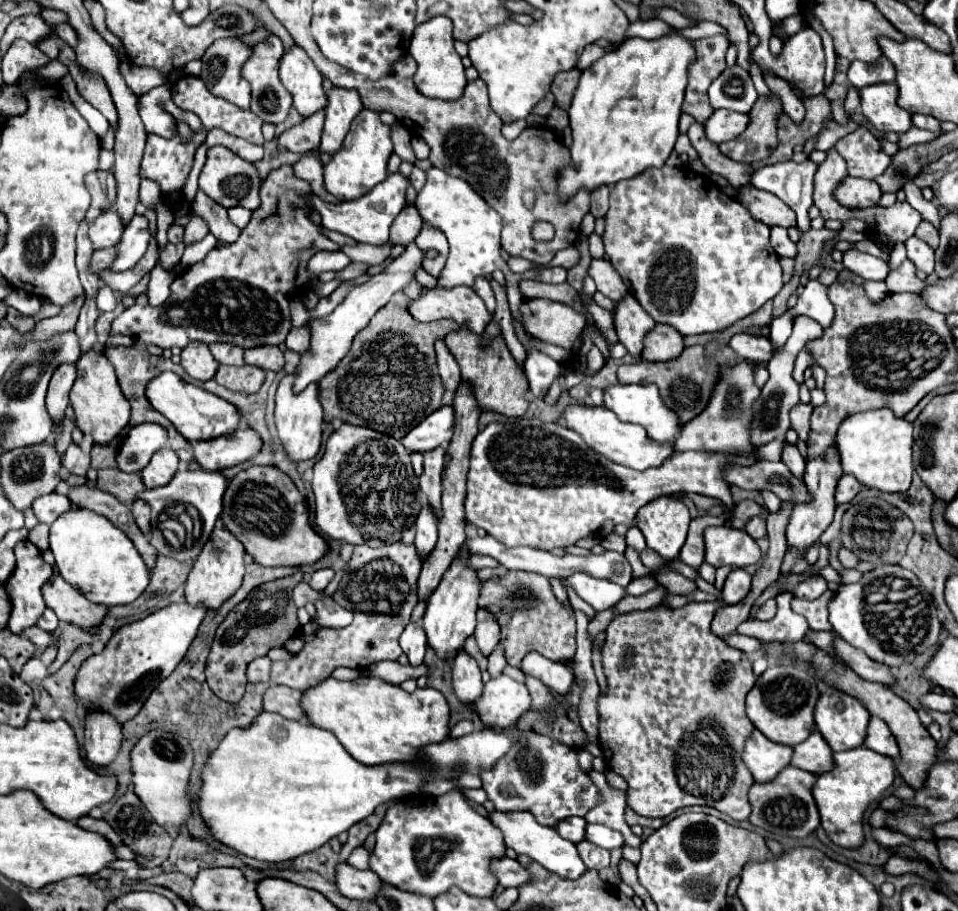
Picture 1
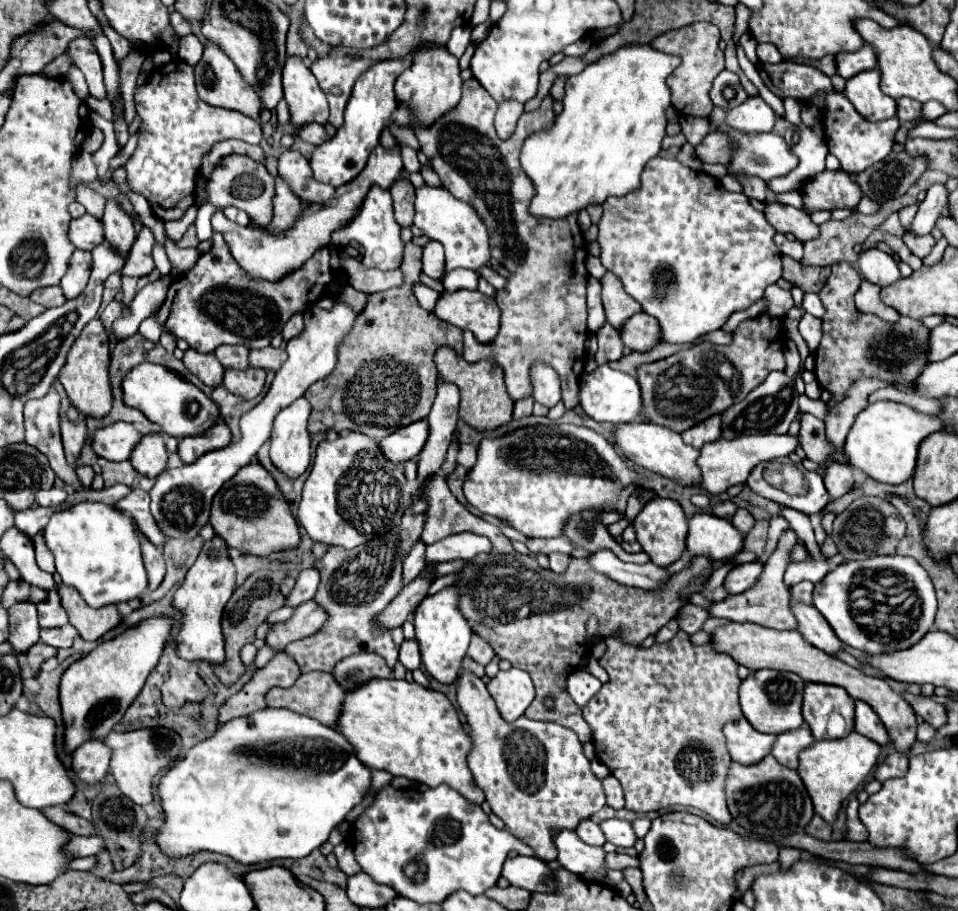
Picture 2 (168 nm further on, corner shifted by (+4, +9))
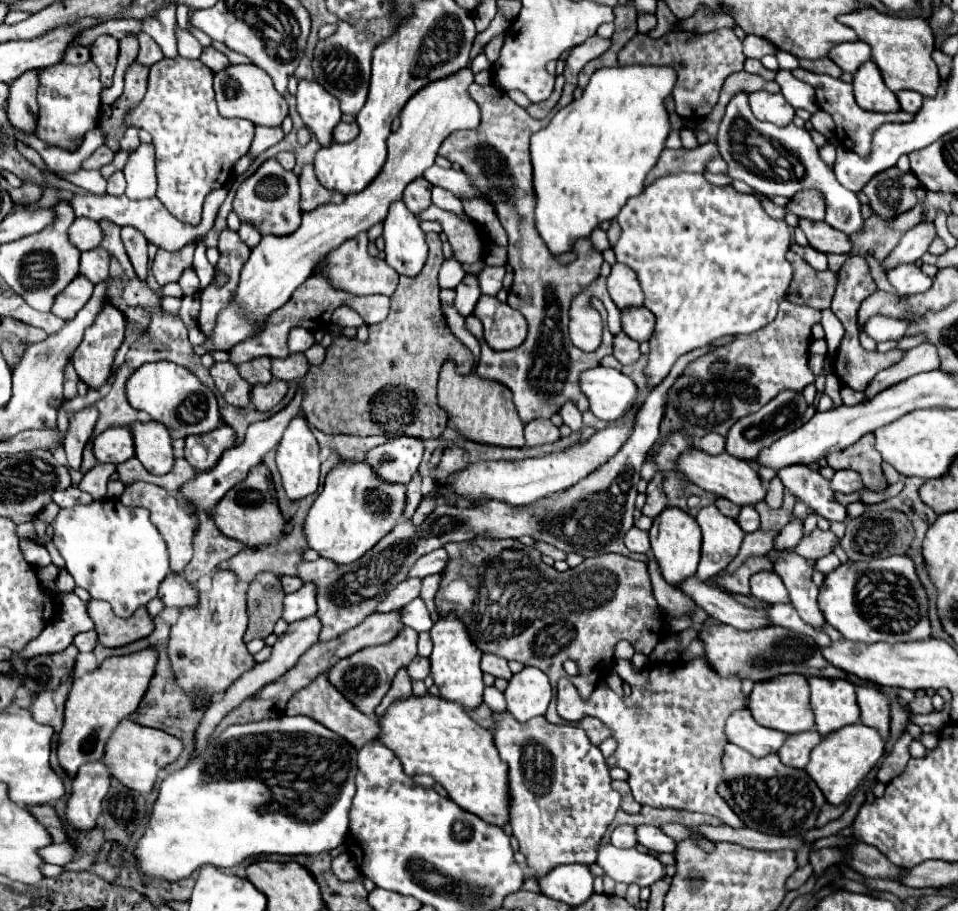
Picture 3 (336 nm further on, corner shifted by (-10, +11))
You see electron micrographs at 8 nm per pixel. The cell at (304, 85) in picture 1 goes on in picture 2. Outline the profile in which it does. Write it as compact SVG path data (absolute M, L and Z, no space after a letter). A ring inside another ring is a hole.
M288 56L282 84L284 98L290 108L290 120L294 126L302 126L308 122L326 124L328 100L324 92L320 92L320 86L316 84L316 78L312 76L312 70L310 66L306 66L304 58Z

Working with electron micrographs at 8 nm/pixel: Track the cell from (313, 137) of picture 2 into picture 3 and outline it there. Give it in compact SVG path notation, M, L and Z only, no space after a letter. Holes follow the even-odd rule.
M340 122L334 130L334 142L350 142L356 136L358 136L358 124L356 122L352 122L352 124Z

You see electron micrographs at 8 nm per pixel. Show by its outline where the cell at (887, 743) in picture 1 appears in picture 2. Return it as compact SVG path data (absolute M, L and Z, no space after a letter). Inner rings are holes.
M856 700L856 728L854 730L858 734L874 740L880 746L888 744L888 732L884 728L884 724L880 722L878 714L866 702L860 702L860 700Z

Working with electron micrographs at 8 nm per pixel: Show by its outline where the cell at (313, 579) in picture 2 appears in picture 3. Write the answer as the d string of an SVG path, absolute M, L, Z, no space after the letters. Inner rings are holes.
M304 584L298 592L288 594L284 598L282 620L286 620L288 624L292 624L296 620L304 620L314 614L316 614L316 588L314 588L314 584Z

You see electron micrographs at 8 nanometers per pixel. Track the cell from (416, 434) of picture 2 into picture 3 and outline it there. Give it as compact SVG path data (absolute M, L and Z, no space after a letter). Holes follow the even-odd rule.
M410 436L390 438L386 444L366 452L364 460L374 466L374 472L390 484L408 484L418 472L424 440Z

